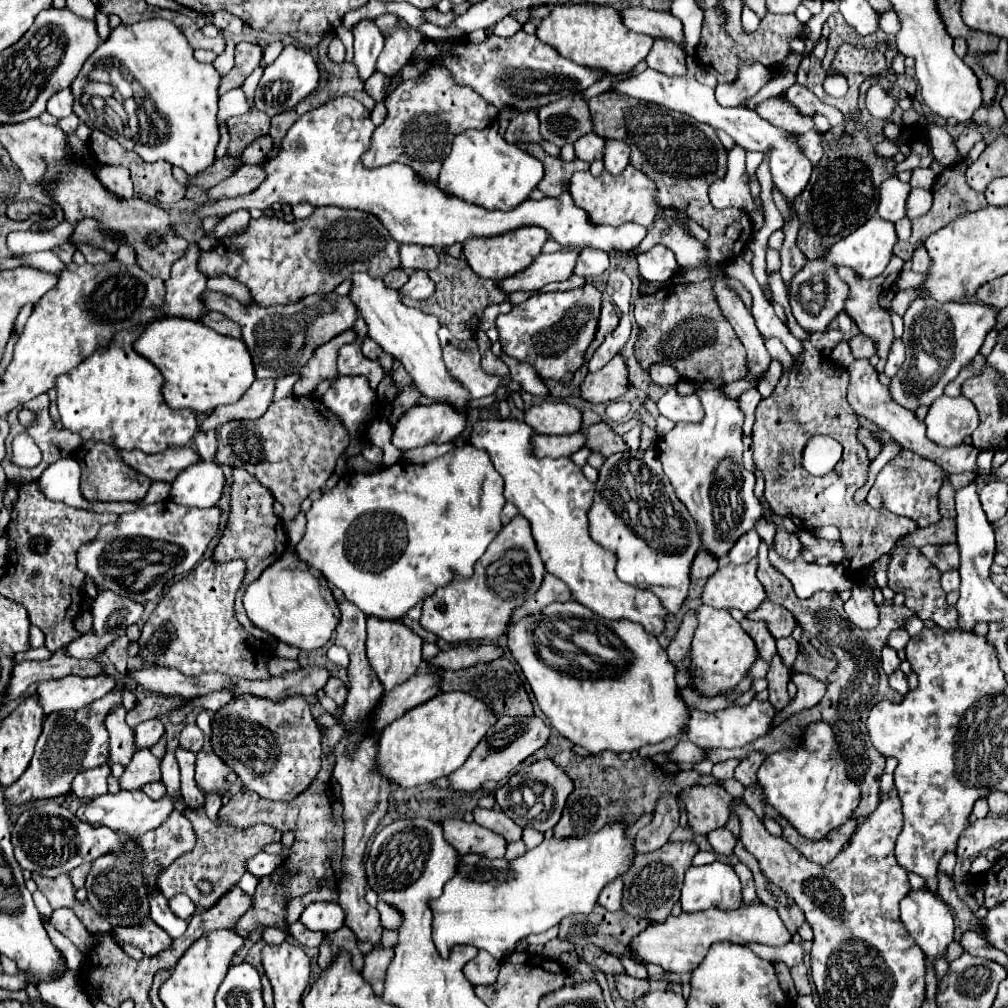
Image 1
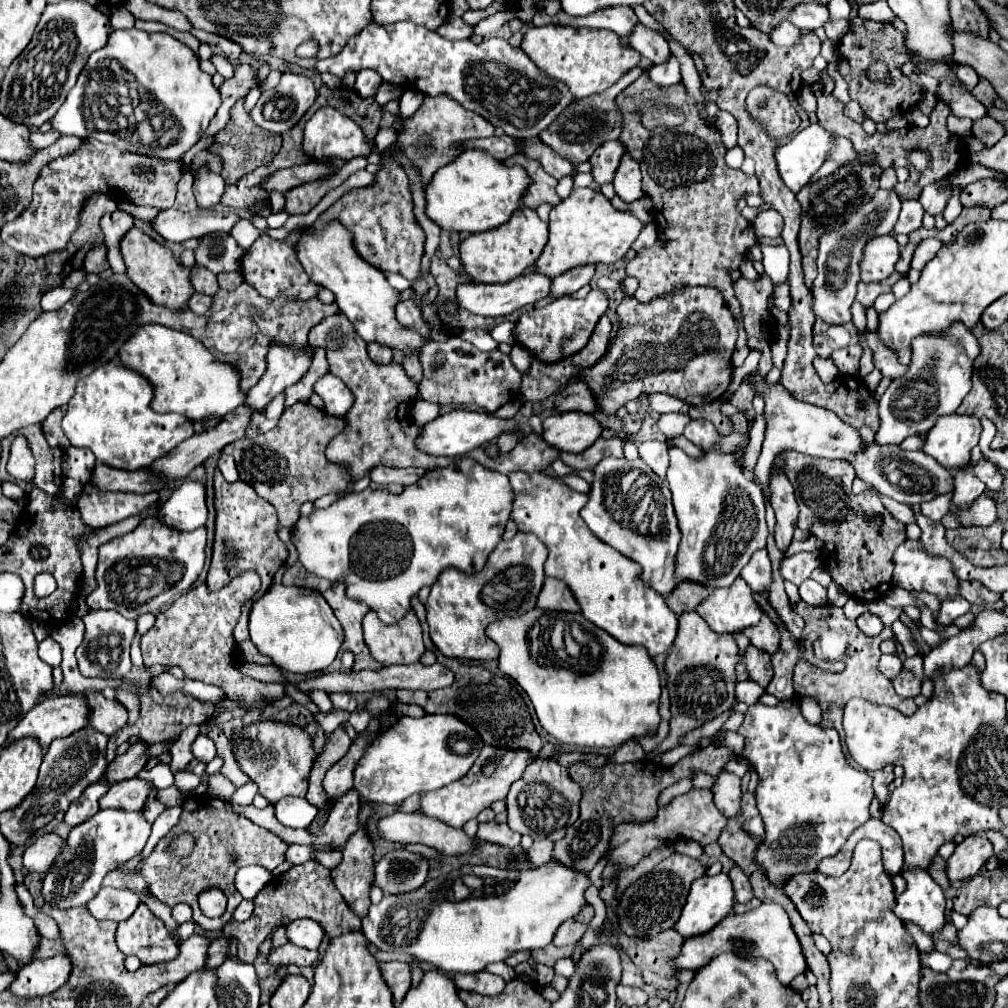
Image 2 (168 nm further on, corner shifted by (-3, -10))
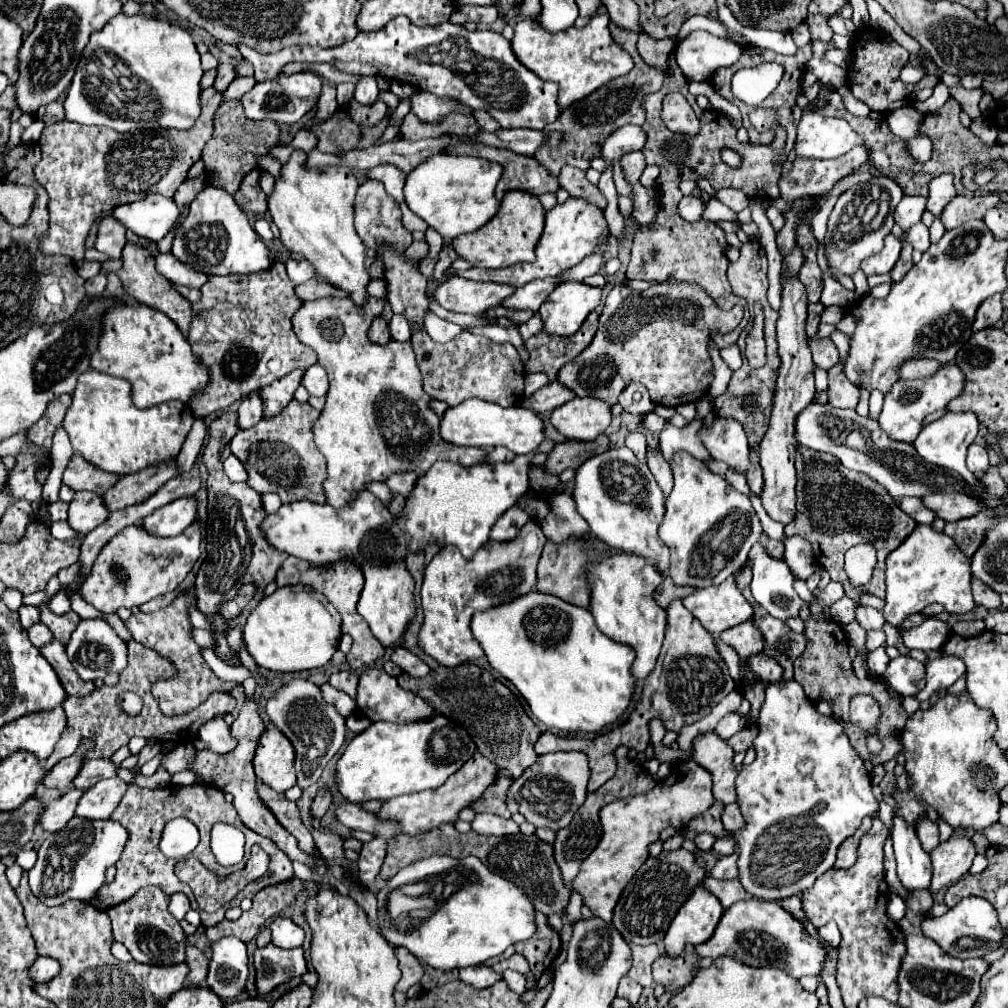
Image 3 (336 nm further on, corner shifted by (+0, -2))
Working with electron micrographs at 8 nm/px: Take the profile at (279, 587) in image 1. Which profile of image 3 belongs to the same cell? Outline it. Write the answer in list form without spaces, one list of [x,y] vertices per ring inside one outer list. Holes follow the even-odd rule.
[[[299,586],[277,588],[271,596],[263,598],[249,614],[243,628],[247,652],[259,668],[273,672],[303,672],[325,666],[337,652],[339,638],[339,620],[335,620],[309,590]]]

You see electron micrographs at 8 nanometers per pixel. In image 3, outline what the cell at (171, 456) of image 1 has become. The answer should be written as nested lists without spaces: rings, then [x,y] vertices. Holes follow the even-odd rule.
[[[77,454],[71,456],[65,472],[63,472],[63,484],[67,484],[71,490],[87,490],[95,494],[107,492],[119,478],[115,474],[103,474],[103,470],[95,470],[93,466],[87,466],[83,458]]]

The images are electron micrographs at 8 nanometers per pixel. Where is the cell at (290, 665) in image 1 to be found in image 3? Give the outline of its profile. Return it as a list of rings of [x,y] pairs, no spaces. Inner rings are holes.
[[[193,628],[193,630],[191,630],[191,636],[193,636],[193,640],[195,640],[199,646],[209,646],[209,648],[215,646],[215,644],[213,644],[213,638],[211,638],[211,632],[207,632],[207,630]]]

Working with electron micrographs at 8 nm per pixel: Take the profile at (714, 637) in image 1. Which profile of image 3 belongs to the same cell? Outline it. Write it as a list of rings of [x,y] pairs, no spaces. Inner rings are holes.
[[[681,600],[671,602],[667,608],[667,630],[665,640],[661,648],[661,656],[657,660],[657,666],[649,680],[643,686],[641,698],[635,706],[635,710],[629,714],[627,722],[621,726],[615,726],[607,734],[601,734],[593,740],[581,740],[581,738],[563,738],[551,732],[543,732],[539,740],[535,742],[537,754],[547,754],[555,750],[583,750],[589,756],[591,766],[591,778],[587,792],[595,792],[599,786],[603,786],[617,770],[615,762],[615,750],[617,746],[629,746],[637,752],[645,752],[649,746],[649,720],[659,718],[665,726],[665,730],[677,732],[685,724],[693,724],[701,718],[705,718],[711,708],[721,702],[731,690],[735,690],[735,682],[729,676],[727,664],[717,654],[713,646],[713,636],[703,630],[703,626],[693,618],[693,614],[681,604]]]

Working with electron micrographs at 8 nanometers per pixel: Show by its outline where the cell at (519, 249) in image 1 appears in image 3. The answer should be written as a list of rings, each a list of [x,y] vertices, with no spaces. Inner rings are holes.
[[[509,190],[499,206],[499,212],[487,226],[471,234],[463,234],[453,240],[455,252],[479,268],[507,268],[519,262],[533,262],[535,260],[535,246],[541,238],[545,226],[545,208],[541,206],[539,198],[527,194],[523,190]]]

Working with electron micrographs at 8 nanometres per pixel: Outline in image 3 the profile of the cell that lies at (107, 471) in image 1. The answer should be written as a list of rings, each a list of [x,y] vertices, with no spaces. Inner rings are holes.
[[[75,492],[75,498],[69,504],[69,526],[79,534],[85,536],[103,520],[107,520],[109,512],[103,510],[103,500],[101,496],[93,498],[91,492]]]

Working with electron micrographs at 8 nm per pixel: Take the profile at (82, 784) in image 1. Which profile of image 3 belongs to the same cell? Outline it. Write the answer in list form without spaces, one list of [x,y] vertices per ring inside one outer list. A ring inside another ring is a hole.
[[[69,790],[69,792],[65,792],[65,794],[61,794],[57,800],[49,802],[49,804],[43,808],[37,824],[39,824],[45,832],[49,832],[49,834],[53,834],[53,832],[61,830],[63,826],[67,826],[67,822],[69,822],[69,820],[73,818],[73,814],[75,814],[75,806],[77,806],[81,794],[83,794],[83,792],[79,792],[79,790]]]

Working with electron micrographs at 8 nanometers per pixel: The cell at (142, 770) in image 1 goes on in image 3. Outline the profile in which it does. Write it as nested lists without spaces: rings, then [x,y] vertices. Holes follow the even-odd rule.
[[[109,778],[101,780],[95,786],[87,788],[83,796],[79,798],[75,816],[83,820],[107,820],[117,804],[121,802],[123,794],[127,790],[127,784],[121,778]]]

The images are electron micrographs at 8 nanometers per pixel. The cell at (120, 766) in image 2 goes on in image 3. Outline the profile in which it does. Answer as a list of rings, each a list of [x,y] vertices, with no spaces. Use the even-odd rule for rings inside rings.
[[[87,760],[81,764],[79,774],[73,780],[73,788],[87,790],[95,782],[115,776],[115,770],[117,770],[117,766],[111,760]]]

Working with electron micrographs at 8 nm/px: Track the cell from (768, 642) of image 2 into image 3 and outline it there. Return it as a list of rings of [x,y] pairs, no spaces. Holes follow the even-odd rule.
[[[751,620],[725,630],[721,634],[721,640],[725,644],[729,644],[731,648],[735,648],[735,652],[739,654],[741,660],[747,660],[753,654],[759,654],[763,650],[763,638],[759,636],[759,630],[755,630],[755,624]]]

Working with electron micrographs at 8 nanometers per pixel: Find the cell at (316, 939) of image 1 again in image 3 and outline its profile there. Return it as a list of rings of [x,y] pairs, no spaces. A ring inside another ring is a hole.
[[[267,944],[265,948],[255,950],[255,988],[259,996],[273,992],[279,984],[307,972],[303,948],[279,950],[277,946]]]

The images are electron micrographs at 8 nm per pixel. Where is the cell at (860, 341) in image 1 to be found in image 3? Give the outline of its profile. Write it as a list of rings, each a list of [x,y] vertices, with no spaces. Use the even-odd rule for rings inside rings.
[[[813,338],[809,340],[809,348],[813,352],[813,364],[817,368],[829,370],[839,362],[839,352],[831,338]]]

